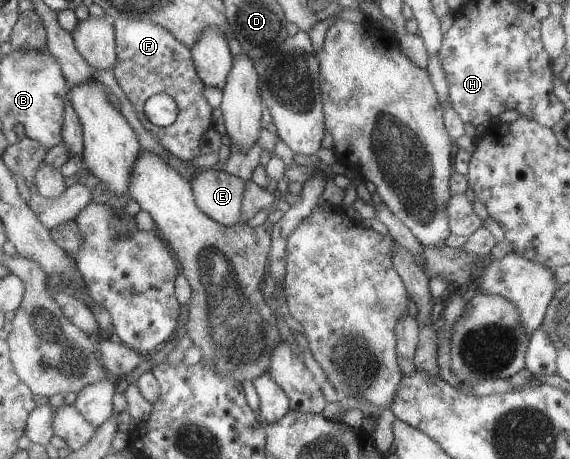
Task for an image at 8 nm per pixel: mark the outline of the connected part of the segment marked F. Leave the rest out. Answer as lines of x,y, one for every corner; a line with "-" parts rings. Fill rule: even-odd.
120,18
114,20
113,25
117,31
117,51
119,54
119,63
113,73
122,91
124,91
130,103
132,103
141,124
172,155
177,156
184,162
196,159
196,157
202,154
201,142
205,134
209,132
210,127
212,127
214,109
208,103
208,99
204,97
204,89
207,86
202,81
201,75
198,74
197,66
193,59
193,50
188,45
185,45
184,42
180,42
165,26
159,25
156,22
-
157,94
170,95
178,103
178,120
169,127
156,126
150,121
144,110
148,99

